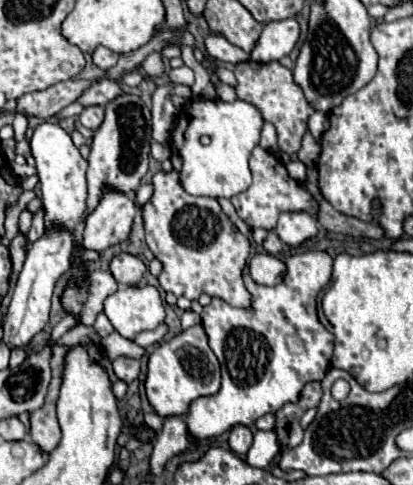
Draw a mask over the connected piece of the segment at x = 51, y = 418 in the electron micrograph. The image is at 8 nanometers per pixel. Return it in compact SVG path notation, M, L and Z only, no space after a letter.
M54 347L54 381L50 383L50 393L46 395L46 405L30 415L30 439L44 451L52 453L60 443L60 427L56 421L56 399L60 387L60 371L62 371L62 357L66 355L68 347Z

